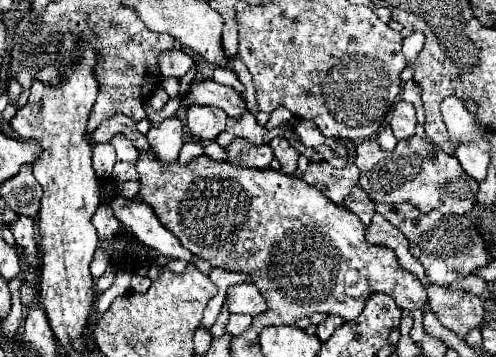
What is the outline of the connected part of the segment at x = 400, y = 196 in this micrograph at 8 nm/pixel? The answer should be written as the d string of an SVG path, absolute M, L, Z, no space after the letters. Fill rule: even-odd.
M427 137L399 141L393 151L383 151L375 139L365 139L355 147L355 165L361 171L359 185L373 203L411 203L421 213L437 209L441 213L465 215L475 205L479 183L469 177L453 155L437 149Z

